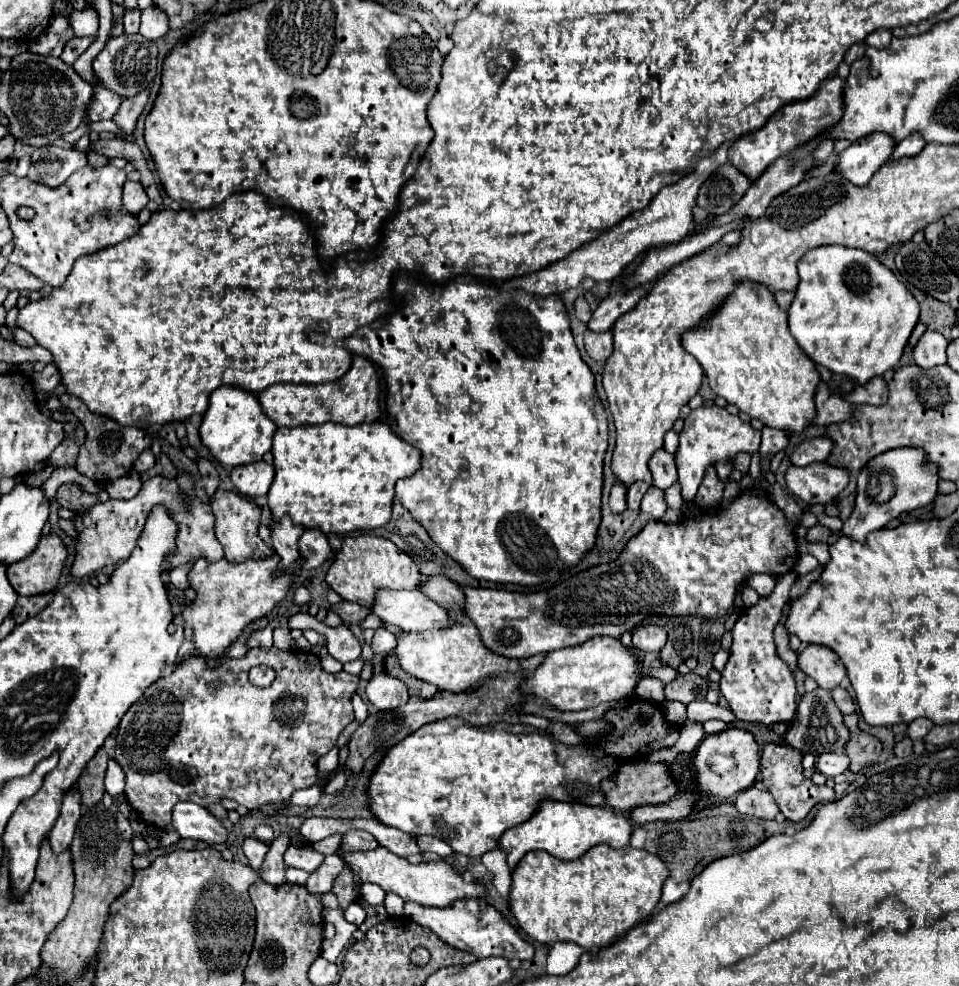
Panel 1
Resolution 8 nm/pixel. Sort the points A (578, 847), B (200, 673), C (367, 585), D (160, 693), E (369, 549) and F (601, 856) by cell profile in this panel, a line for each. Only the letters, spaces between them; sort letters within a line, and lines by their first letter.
A
B D
C E
F

